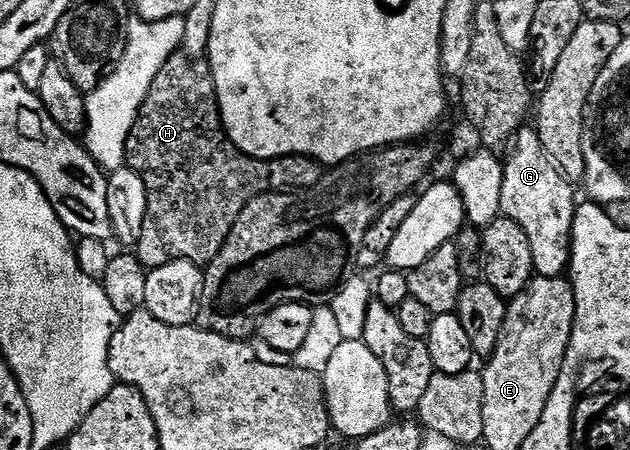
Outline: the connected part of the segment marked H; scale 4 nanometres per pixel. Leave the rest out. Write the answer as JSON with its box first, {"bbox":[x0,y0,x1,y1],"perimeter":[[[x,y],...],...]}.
{"bbox":[125,53,323,269],"perimeter":[[[182,53],[172,55],[167,65],[159,69],[159,77],[151,81],[151,89],[127,137],[125,162],[131,170],[139,173],[139,177],[143,177],[143,185],[147,189],[147,217],[143,221],[141,240],[135,245],[137,260],[147,269],[162,267],[180,259],[198,265],[209,264],[219,249],[223,249],[239,213],[243,213],[243,209],[255,197],[312,188],[323,174],[322,164],[315,159],[308,159],[306,155],[256,159],[243,154],[229,139],[225,124],[221,121],[217,90],[208,62],[194,61]]]}

